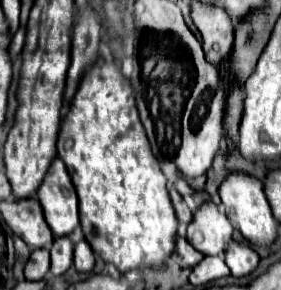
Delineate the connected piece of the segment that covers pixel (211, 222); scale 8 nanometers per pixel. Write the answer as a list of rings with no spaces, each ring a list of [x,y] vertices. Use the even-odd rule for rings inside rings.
[[[204,203],[188,225],[186,241],[198,249],[202,255],[224,255],[232,241],[232,225],[228,217],[214,205]]]

